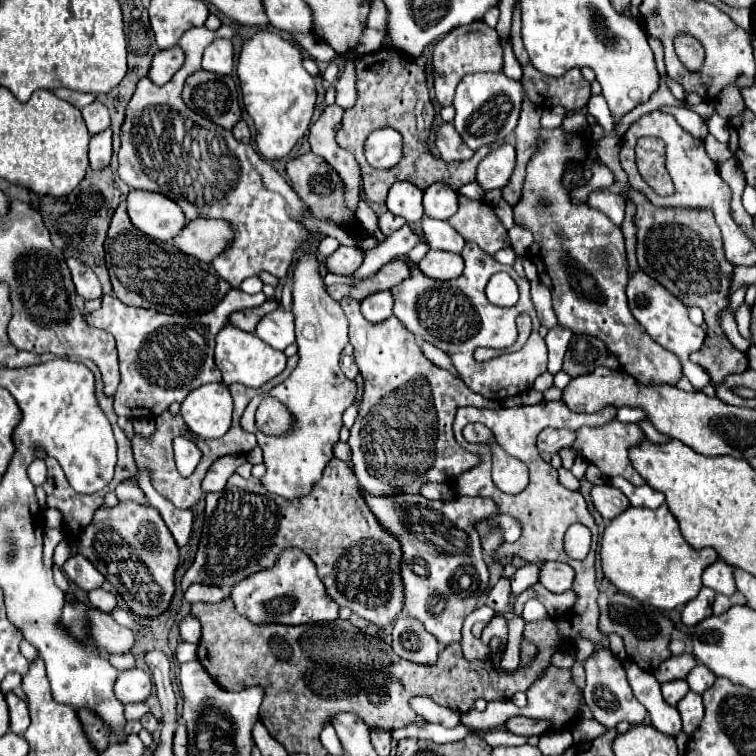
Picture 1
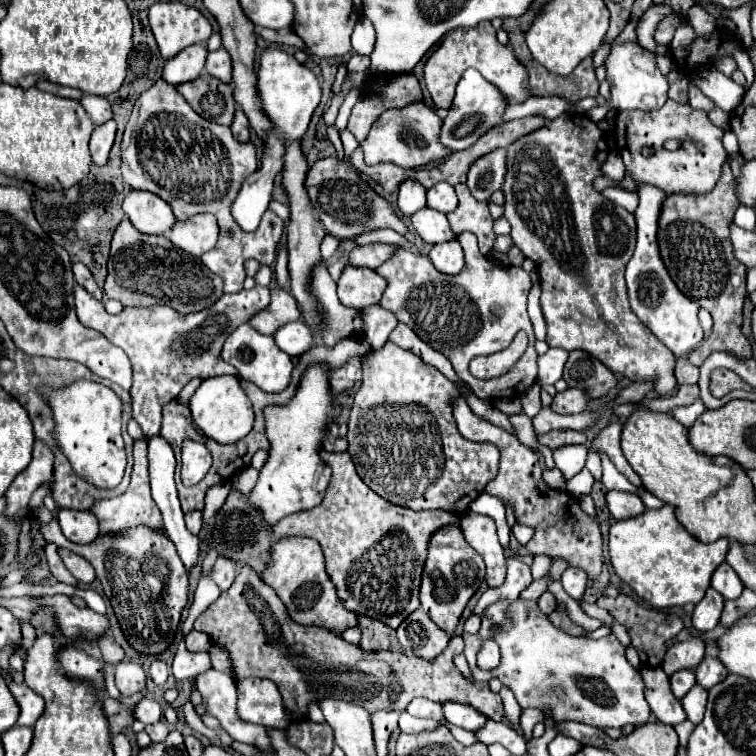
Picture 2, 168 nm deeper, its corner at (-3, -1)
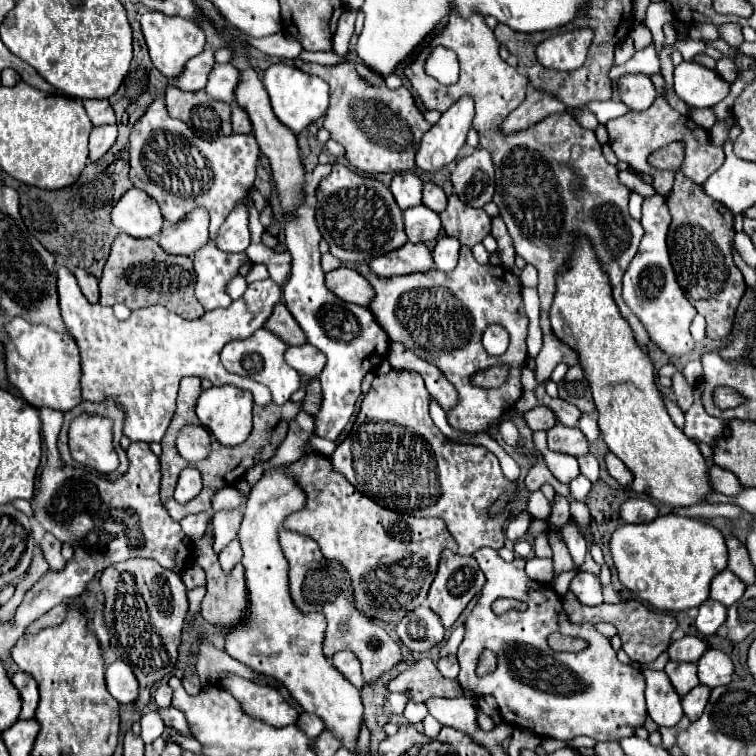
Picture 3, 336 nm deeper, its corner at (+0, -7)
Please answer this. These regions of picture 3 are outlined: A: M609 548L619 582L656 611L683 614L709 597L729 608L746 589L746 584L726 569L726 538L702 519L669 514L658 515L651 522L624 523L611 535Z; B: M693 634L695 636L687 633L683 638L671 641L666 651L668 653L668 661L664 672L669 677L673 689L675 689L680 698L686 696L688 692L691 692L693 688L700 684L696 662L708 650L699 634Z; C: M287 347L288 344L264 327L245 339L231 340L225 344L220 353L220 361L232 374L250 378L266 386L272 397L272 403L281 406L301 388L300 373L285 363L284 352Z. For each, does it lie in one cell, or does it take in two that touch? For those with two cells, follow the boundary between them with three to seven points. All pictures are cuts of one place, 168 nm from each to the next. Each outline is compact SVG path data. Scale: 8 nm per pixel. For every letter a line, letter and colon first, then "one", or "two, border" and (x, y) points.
A: two, border (725, 569), (723, 568), (719, 571), (710, 581), (710, 596)
B: two, border (668, 661), (682, 662), (695, 663)
C: one

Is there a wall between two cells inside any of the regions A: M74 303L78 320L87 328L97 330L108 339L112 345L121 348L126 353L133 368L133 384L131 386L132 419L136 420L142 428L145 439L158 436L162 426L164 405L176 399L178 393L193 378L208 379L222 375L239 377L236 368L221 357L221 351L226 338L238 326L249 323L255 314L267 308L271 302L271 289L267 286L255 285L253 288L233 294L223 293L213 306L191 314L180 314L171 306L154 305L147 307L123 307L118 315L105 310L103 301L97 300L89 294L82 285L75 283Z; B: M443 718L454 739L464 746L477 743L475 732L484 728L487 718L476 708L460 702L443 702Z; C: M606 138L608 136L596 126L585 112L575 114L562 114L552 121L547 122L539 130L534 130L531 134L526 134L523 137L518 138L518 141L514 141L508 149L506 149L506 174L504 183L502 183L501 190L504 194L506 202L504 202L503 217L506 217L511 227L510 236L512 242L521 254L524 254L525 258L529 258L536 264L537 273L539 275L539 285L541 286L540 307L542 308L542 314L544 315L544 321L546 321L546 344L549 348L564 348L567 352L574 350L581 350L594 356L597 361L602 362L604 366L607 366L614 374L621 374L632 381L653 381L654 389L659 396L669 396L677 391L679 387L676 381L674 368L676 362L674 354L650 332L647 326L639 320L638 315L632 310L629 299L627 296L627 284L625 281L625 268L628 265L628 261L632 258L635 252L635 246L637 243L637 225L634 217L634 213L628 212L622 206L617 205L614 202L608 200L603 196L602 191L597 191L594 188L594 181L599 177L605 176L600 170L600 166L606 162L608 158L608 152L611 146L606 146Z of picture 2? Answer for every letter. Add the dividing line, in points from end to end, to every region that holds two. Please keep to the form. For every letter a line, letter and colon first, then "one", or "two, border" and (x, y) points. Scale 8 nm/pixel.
A: one
B: two, border (448, 722), (461, 727), (474, 733)
C: one

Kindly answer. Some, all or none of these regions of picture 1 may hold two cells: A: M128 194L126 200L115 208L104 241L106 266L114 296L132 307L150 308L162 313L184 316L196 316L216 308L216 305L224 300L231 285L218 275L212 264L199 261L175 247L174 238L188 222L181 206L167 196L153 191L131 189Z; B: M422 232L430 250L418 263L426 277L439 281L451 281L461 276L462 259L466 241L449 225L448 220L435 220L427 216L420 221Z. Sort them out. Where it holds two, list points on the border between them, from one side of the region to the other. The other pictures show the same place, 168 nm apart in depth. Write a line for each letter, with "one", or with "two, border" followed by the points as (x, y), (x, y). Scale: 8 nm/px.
A: two, border (126, 200), (126, 213), (130, 221), (137, 228), (153, 238), (172, 241)
B: two, border (430, 250), (445, 250), (455, 252), (461, 256)

